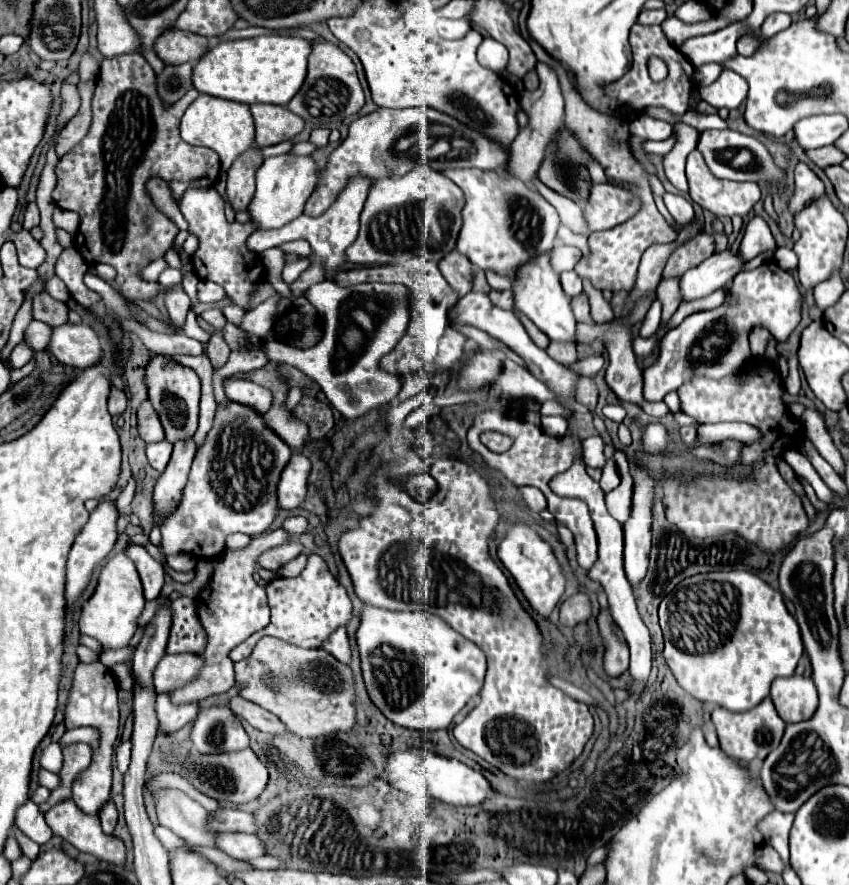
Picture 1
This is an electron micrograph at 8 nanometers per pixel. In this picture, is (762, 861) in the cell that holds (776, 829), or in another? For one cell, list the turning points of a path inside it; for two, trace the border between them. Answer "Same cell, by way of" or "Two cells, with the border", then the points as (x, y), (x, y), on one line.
Two cells, with the border (765, 844), (771, 845), (779, 853), (779, 856), (782, 858), (782, 861), (788, 866)

